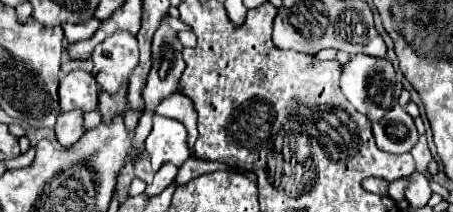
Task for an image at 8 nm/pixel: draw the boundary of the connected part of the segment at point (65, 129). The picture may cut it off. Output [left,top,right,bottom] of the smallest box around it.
[56,110,84,148]

